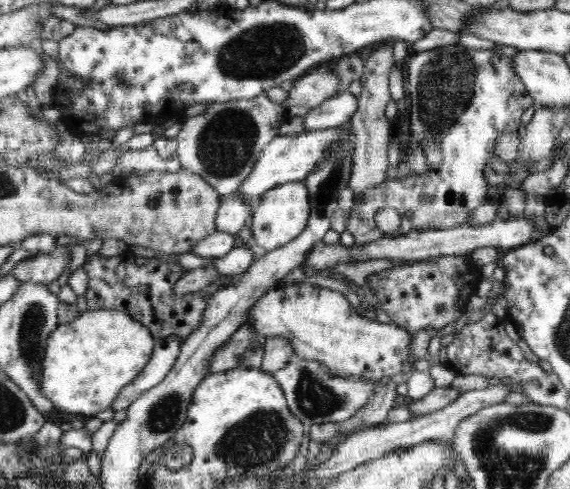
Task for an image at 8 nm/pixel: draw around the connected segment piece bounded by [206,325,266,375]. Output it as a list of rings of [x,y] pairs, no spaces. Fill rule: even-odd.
[[[242,325],[214,352],[206,374],[216,374],[235,368],[258,368],[265,354],[266,337],[250,325]]]

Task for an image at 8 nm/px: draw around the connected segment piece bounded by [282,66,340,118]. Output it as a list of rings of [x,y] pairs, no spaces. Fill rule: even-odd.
[[[327,66],[316,69],[296,80],[294,87],[289,92],[289,98],[284,106],[285,114],[305,117],[313,108],[332,98],[338,91],[340,78],[336,70]]]

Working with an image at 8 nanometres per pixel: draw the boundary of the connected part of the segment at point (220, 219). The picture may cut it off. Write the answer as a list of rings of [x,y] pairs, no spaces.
[[[240,191],[223,195],[215,220],[216,230],[230,234],[240,232],[250,218],[250,210],[250,205]]]

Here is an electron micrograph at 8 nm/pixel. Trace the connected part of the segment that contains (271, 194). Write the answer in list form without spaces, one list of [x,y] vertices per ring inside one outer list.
[[[303,181],[284,183],[267,190],[253,209],[251,230],[256,244],[268,252],[294,240],[303,228],[306,228],[308,218],[310,218],[308,198],[310,198],[310,193]]]

